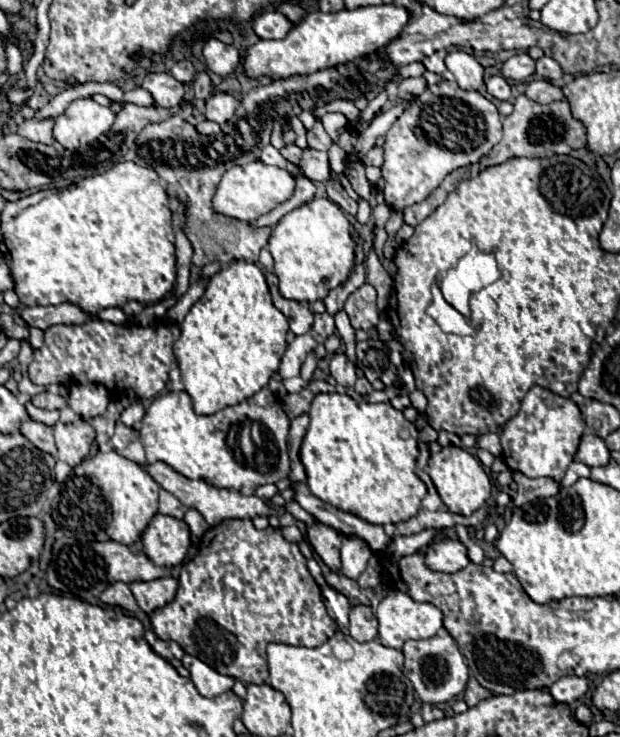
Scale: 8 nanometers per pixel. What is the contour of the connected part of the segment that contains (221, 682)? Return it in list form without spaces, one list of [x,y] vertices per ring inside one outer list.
[[[186,654],[182,658],[182,664],[184,664],[184,668],[190,670],[190,678],[192,678],[196,690],[206,698],[214,698],[226,690],[232,690],[232,686],[236,682],[232,676],[218,674],[214,668],[210,668],[208,664],[204,664],[202,660],[198,660],[194,656]]]

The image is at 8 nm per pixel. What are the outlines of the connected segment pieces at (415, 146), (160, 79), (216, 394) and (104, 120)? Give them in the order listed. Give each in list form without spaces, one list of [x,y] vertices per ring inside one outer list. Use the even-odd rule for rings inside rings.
[[[444,80],[436,86],[428,86],[426,92],[416,98],[416,104],[410,106],[392,124],[392,128],[384,138],[386,138],[384,142],[386,160],[382,166],[382,176],[386,180],[384,200],[394,210],[404,210],[416,202],[426,200],[440,186],[440,182],[456,168],[470,166],[478,162],[482,156],[486,156],[492,150],[492,146],[500,142],[502,124],[498,108],[488,98],[484,98],[476,90],[462,90],[454,80]]]
[[[166,72],[146,74],[142,88],[152,94],[152,98],[158,106],[166,106],[166,108],[178,106],[184,98],[184,86],[174,76],[166,74]]]
[[[236,260],[232,266],[214,274],[202,298],[190,308],[180,324],[180,338],[174,344],[182,382],[192,398],[194,412],[214,414],[264,388],[278,370],[286,350],[286,334],[288,320],[274,308],[268,284],[258,266]]]
[[[92,98],[74,100],[68,110],[54,118],[54,138],[68,150],[78,148],[80,144],[94,142],[100,134],[108,132],[114,124],[114,112],[106,106],[100,106]]]

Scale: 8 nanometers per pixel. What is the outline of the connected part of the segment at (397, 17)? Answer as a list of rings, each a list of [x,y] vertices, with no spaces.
[[[380,4],[380,6],[364,6],[354,10],[342,10],[336,14],[324,14],[324,12],[312,12],[302,22],[298,22],[284,40],[260,40],[252,48],[248,48],[244,58],[244,68],[248,76],[270,76],[270,78],[290,78],[290,76],[304,76],[314,74],[322,68],[332,68],[350,60],[356,60],[360,56],[368,56],[376,52],[378,48],[390,44],[400,36],[404,26],[410,20],[410,12],[404,6],[396,4]]]

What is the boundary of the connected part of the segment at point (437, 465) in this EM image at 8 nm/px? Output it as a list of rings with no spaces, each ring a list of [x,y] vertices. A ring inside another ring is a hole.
[[[446,446],[442,448],[438,454],[432,454],[428,464],[426,464],[426,474],[432,478],[442,502],[448,506],[450,512],[454,514],[462,514],[462,516],[470,516],[472,512],[476,512],[478,508],[482,508],[486,504],[486,500],[490,498],[490,478],[488,474],[482,470],[480,460],[476,460],[470,452],[466,452],[460,446]]]

